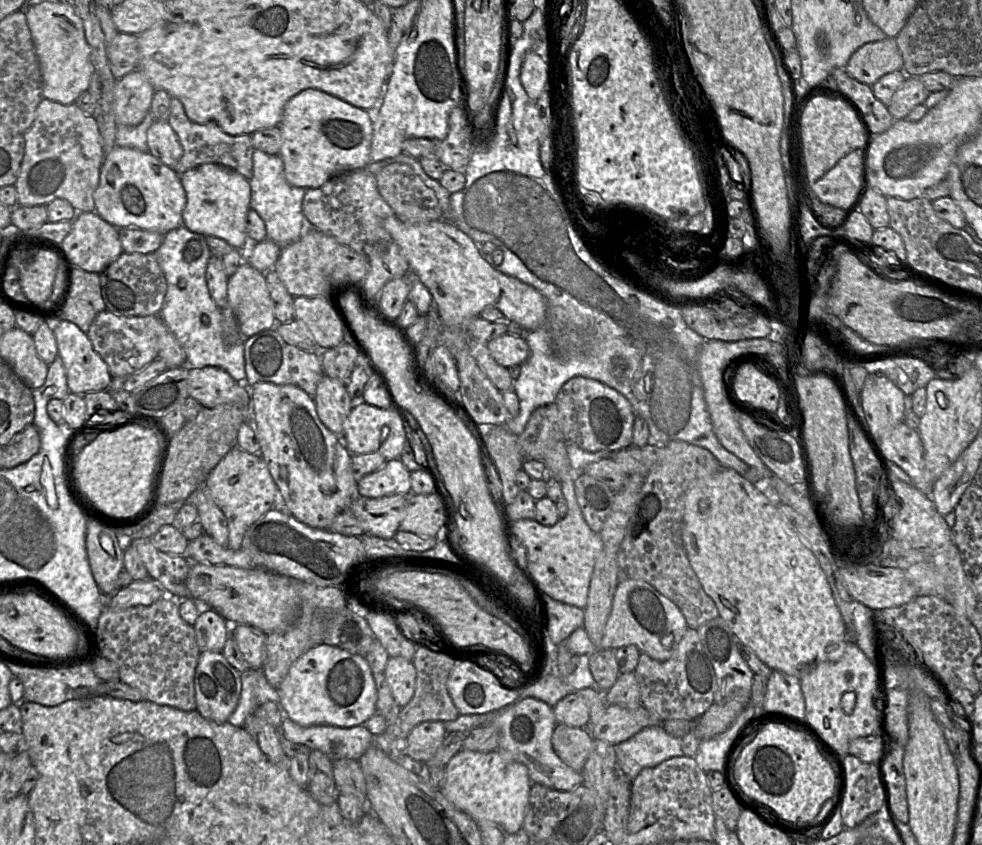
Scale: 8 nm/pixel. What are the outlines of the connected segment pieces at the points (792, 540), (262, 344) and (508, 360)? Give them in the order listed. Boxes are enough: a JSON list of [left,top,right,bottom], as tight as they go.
[[682,468,846,678],[244,329,324,399],[488,333,530,368]]

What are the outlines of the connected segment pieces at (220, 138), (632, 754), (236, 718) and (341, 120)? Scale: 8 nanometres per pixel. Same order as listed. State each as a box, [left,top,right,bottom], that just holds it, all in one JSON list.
[[169,97,253,180],[614,724,684,782],[228,669,279,727],[278,88,373,189]]

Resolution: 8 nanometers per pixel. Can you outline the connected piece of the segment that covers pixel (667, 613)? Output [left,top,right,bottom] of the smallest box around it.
[601,580,687,661]

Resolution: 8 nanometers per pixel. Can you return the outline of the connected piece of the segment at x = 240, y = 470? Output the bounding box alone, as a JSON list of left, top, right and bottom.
[205,446,280,550]

